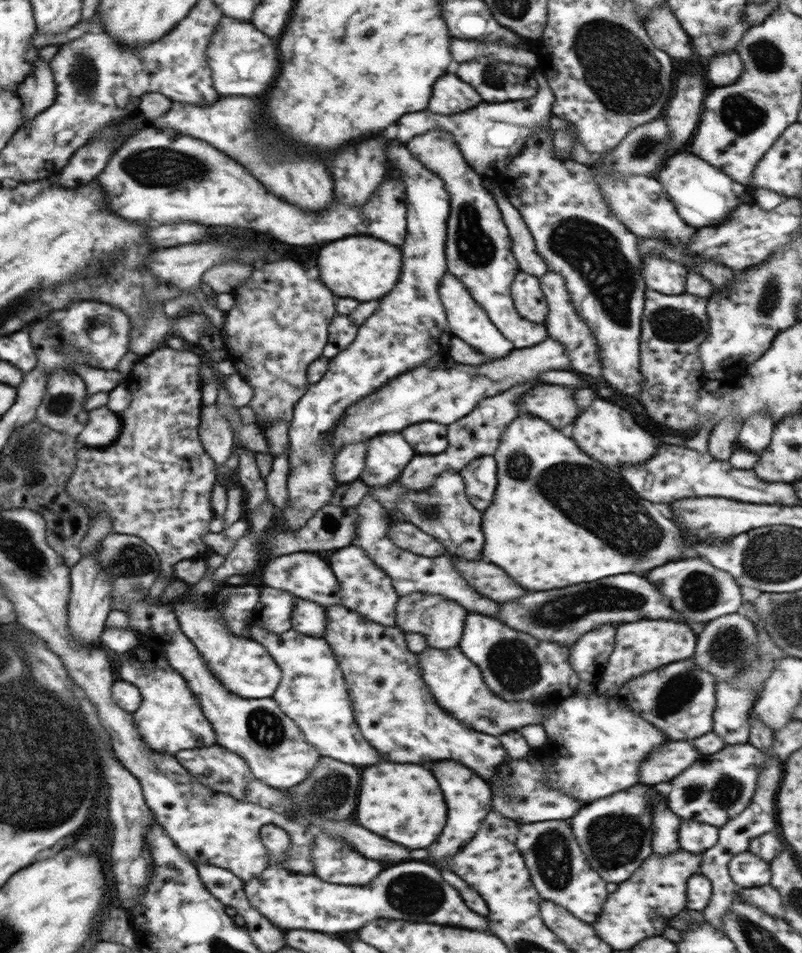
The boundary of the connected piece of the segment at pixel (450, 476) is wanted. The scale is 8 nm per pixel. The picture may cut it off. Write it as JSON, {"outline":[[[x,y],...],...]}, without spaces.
{"outline":[[[440,472],[432,486],[422,492],[404,488],[397,479],[388,486],[368,487],[368,495],[376,497],[376,501],[380,501],[388,512],[398,509],[407,523],[416,525],[422,532],[446,544],[448,555],[456,555],[466,560],[484,560],[483,512],[470,503],[466,496],[464,479],[459,472]]]}

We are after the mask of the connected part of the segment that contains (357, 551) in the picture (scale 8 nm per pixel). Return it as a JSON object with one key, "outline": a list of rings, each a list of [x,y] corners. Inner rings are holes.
{"outline":[[[352,544],[334,550],[329,560],[330,568],[340,583],[342,605],[372,622],[390,627],[396,625],[395,608],[399,599],[398,593],[394,590],[392,579],[386,571],[376,565],[364,549]]]}

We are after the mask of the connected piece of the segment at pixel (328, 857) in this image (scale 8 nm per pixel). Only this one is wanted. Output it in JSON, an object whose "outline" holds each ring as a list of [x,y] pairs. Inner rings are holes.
{"outline":[[[314,834],[318,834],[316,836],[316,848],[312,852],[314,870],[324,882],[346,884],[346,886],[366,886],[384,870],[384,866],[380,862],[366,860],[364,856],[356,854],[348,844],[340,844],[340,840],[332,840],[330,836],[324,836],[324,834]]]}

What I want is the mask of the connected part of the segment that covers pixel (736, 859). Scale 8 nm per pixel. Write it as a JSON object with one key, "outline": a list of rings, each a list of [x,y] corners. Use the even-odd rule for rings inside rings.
{"outline":[[[748,851],[740,852],[732,858],[729,873],[739,888],[763,887],[771,880],[770,864]]]}

